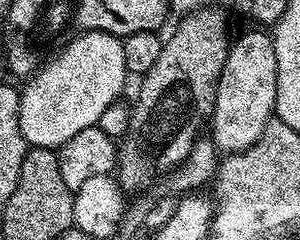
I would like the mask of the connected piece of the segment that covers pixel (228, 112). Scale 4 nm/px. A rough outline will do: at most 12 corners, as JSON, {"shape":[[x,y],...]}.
{"shape":[[246,32],[224,58],[212,139],[242,152],[275,115],[276,50]]}

